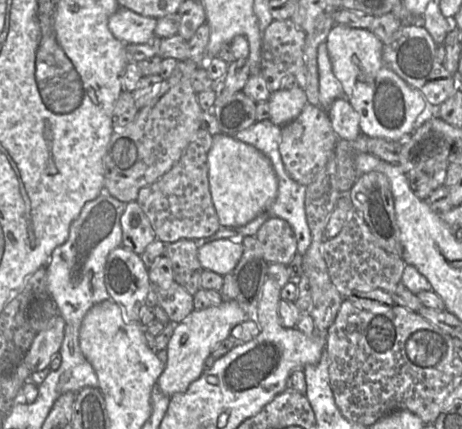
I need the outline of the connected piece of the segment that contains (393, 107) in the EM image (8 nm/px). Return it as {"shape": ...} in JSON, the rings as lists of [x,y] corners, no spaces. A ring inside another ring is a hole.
{"shape":[[[335,24],[326,40],[328,55],[335,77],[340,81],[346,98],[359,114],[360,131],[371,138],[383,138],[402,142],[416,129],[416,121],[426,108],[426,100],[422,93],[408,85],[393,72],[382,59],[384,43],[369,29],[352,28]]]}

